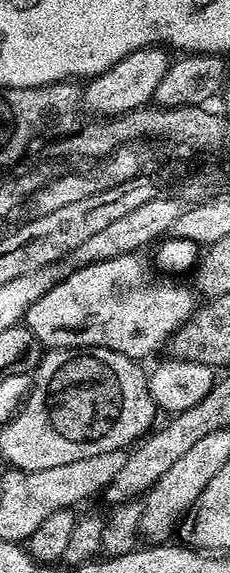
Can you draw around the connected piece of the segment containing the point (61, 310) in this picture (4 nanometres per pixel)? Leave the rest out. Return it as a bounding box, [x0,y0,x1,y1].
[25,253,195,359]

